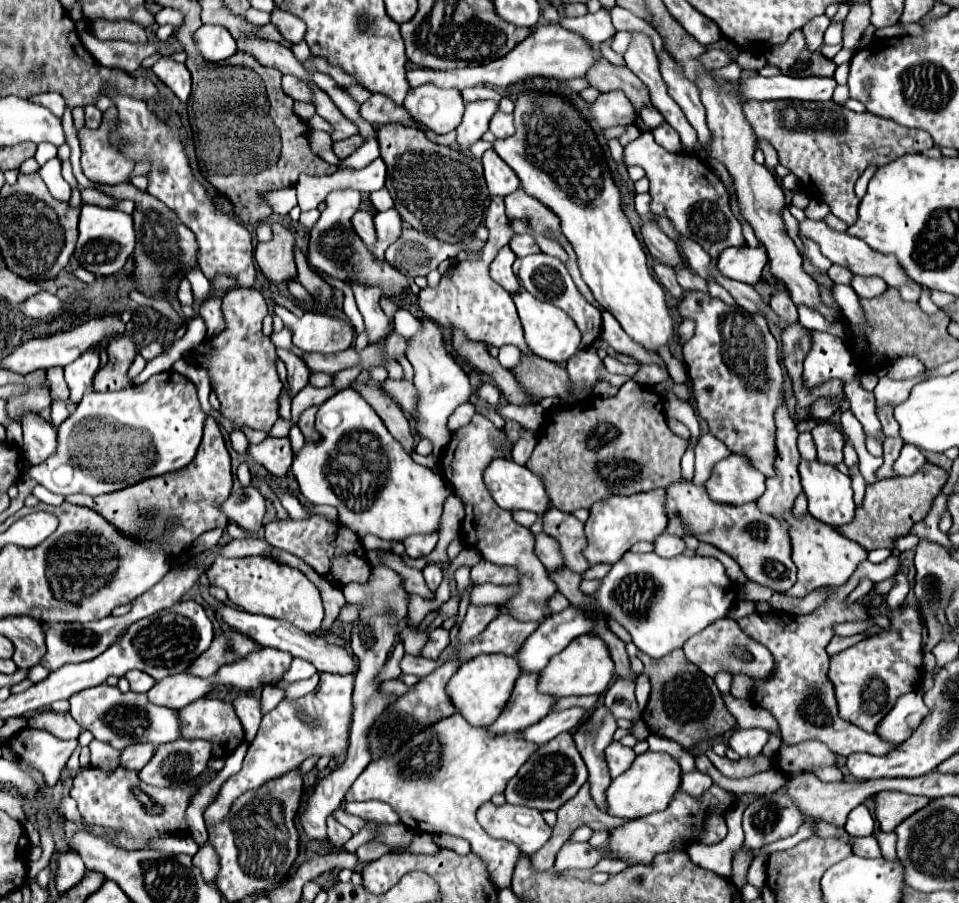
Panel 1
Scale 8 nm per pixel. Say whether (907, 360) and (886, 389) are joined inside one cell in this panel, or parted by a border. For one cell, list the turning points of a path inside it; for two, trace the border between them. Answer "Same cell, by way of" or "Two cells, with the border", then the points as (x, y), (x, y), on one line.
Two cells, with the border (887, 376), (893, 380), (909, 379), (915, 377), (917, 374), (923, 373), (923, 370), (925, 370), (925, 368)

